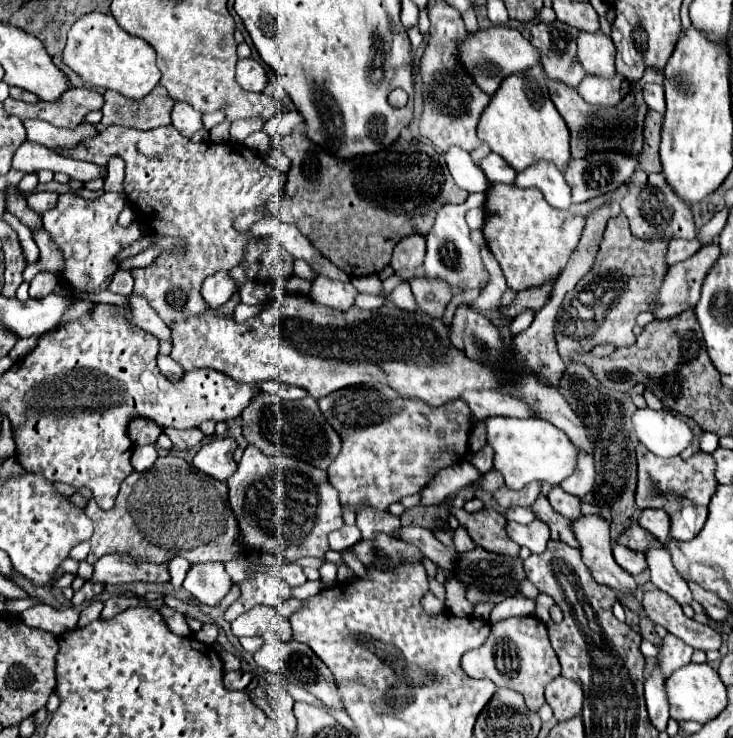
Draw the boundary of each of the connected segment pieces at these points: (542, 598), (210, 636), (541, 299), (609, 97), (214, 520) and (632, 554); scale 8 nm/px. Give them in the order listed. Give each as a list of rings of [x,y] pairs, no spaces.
[[[538,595],[536,599],[536,619],[540,619],[542,623],[550,623],[550,607],[554,605],[552,597],[548,595]]]
[[[204,623],[202,625],[202,631],[198,631],[196,633],[196,639],[200,639],[202,643],[214,643],[216,641],[216,637],[218,637],[218,629],[216,627],[212,627],[210,623]]]
[[[544,285],[544,287],[534,287],[534,289],[526,289],[526,291],[520,291],[518,295],[518,301],[512,309],[506,311],[506,317],[516,317],[520,311],[524,309],[534,309],[538,311],[546,301],[548,301],[548,295],[552,291],[552,285]]]
[[[586,75],[584,81],[578,85],[580,97],[588,105],[596,107],[616,107],[630,91],[630,81],[616,75],[614,79],[600,79]]]
[[[168,455],[168,457],[162,457],[162,461],[158,461],[152,469],[144,471],[144,473],[136,473],[132,471],[122,487],[120,487],[120,493],[118,493],[118,499],[116,499],[116,505],[110,509],[110,511],[102,511],[94,499],[88,501],[88,505],[84,507],[84,513],[92,519],[94,523],[94,533],[92,533],[92,549],[86,557],[88,563],[96,563],[96,559],[100,559],[102,555],[106,553],[120,553],[120,555],[130,555],[134,559],[148,559],[150,563],[164,563],[164,561],[170,561],[172,557],[186,557],[188,561],[232,561],[232,559],[238,559],[242,555],[248,555],[252,553],[252,549],[240,545],[240,527],[236,527],[236,517],[232,515],[232,507],[228,507],[228,485],[226,483],[220,483],[218,479],[212,479],[210,475],[204,475],[204,473],[196,473],[192,469],[192,465],[188,465],[182,457],[174,457],[174,455]]]
[[[618,543],[612,547],[614,549],[614,559],[616,559],[616,563],[624,569],[624,571],[628,571],[630,575],[640,575],[640,573],[644,573],[646,571],[646,555],[644,553],[640,553],[640,551],[632,551],[632,549],[628,549],[628,547],[620,547]]]

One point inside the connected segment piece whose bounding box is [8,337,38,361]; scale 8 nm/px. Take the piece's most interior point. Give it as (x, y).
(24, 346)

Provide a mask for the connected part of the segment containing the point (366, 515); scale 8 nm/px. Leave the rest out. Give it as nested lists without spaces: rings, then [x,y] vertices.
[[[360,507],[356,513],[356,527],[362,531],[364,539],[370,539],[378,531],[390,535],[394,529],[400,529],[400,519],[390,511],[372,511],[372,507]]]

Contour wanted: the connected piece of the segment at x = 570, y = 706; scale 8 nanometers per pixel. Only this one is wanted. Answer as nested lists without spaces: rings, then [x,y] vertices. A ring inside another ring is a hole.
[[[558,675],[546,687],[546,703],[552,707],[554,717],[558,721],[566,721],[574,715],[580,715],[582,701],[584,701],[582,687],[572,679],[564,679],[562,675]]]

